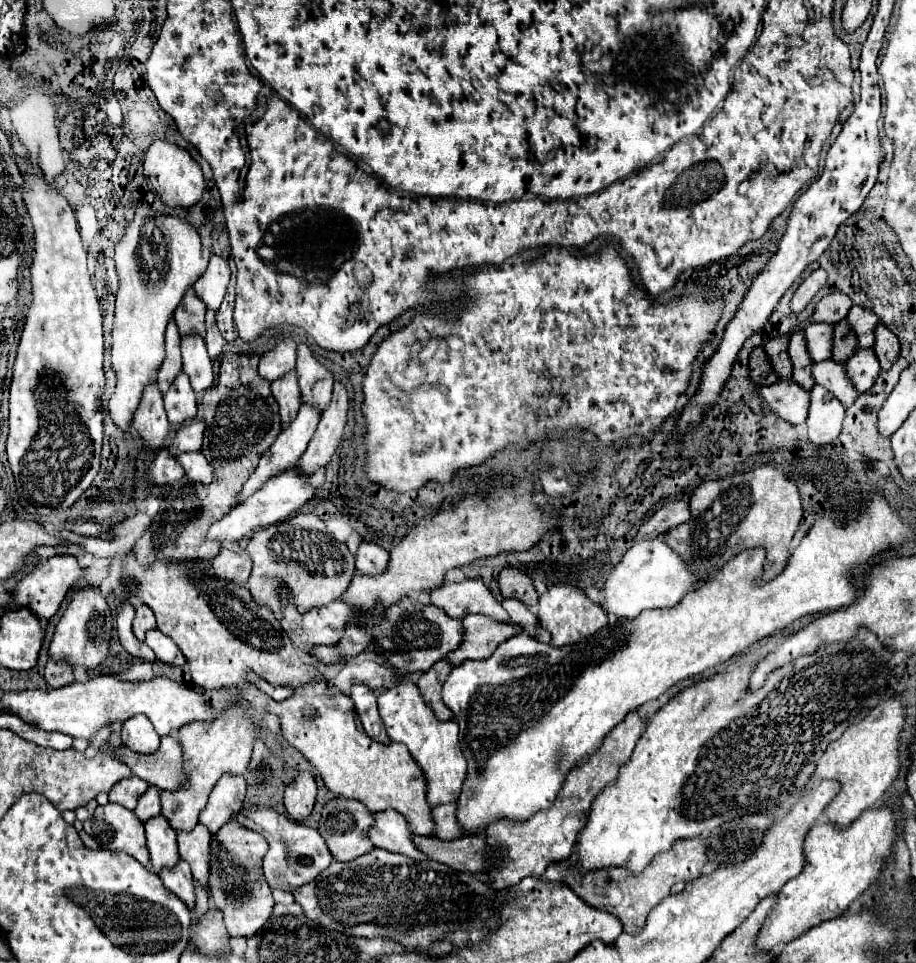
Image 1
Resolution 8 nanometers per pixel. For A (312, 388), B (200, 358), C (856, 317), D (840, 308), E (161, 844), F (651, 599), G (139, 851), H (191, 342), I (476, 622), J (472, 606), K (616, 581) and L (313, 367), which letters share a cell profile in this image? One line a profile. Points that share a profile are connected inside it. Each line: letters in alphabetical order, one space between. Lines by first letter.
A L
B H
C
D
E
F K
G
I
J

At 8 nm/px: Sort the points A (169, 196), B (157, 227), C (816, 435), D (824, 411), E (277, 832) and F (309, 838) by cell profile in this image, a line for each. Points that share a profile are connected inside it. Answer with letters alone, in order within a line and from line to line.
A
B
C D
E F

